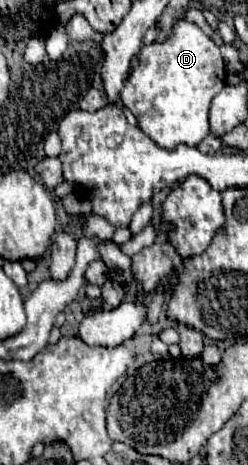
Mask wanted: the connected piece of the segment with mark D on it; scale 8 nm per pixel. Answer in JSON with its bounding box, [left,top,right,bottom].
[122,20,226,150]

